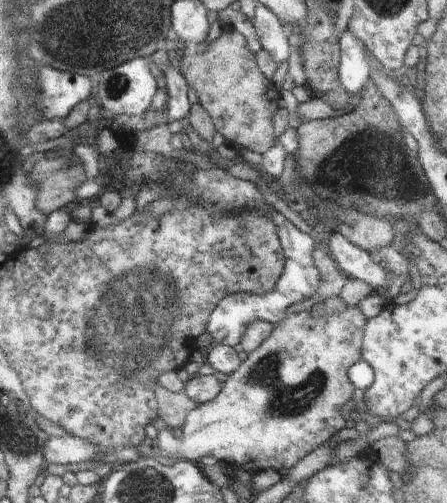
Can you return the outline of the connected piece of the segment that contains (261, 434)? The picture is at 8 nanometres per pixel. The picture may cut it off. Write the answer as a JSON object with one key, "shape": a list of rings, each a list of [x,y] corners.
{"shape":[[[346,305],[343,311],[339,313],[333,313],[333,315],[321,315],[321,316],[312,316],[310,312],[301,312],[296,315],[292,314],[285,316],[283,321],[278,321],[277,325],[274,325],[271,335],[265,339],[259,347],[254,351],[248,353],[247,359],[241,362],[241,365],[229,376],[223,378],[223,384],[221,391],[217,394],[217,397],[214,397],[211,401],[199,404],[195,409],[192,409],[186,417],[183,431],[181,431],[181,437],[175,437],[170,433],[168,429],[158,431],[158,435],[155,442],[148,443],[148,450],[145,456],[141,456],[141,453],[137,450],[137,447],[124,447],[124,448],[106,448],[99,447],[87,439],[81,439],[77,436],[70,436],[69,434],[65,437],[53,437],[48,436],[45,445],[43,445],[43,457],[48,464],[57,463],[61,465],[75,465],[75,463],[87,463],[87,461],[98,461],[103,460],[107,455],[117,455],[117,460],[121,462],[135,462],[137,459],[148,460],[159,455],[170,456],[174,458],[180,458],[196,464],[200,463],[200,459],[203,457],[211,456],[215,457],[219,464],[228,464],[235,463],[240,469],[247,471],[247,473],[259,473],[264,469],[275,469],[280,473],[284,473],[290,470],[292,467],[297,465],[297,461],[301,461],[301,458],[311,451],[315,451],[317,447],[321,447],[324,443],[327,443],[335,438],[335,433],[339,430],[346,427],[346,421],[341,415],[341,407],[347,403],[353,397],[353,392],[355,391],[354,385],[349,381],[348,378],[348,369],[361,359],[361,349],[362,349],[362,339],[364,327],[367,323],[367,320],[363,313],[359,310],[357,306],[351,307],[351,305]]]}

